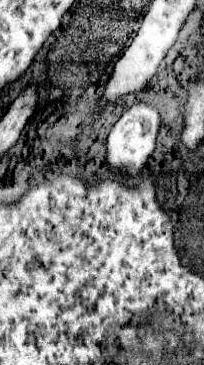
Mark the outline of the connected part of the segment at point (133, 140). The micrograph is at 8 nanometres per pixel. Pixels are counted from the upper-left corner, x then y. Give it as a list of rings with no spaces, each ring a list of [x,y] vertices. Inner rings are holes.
[[[135,101],[131,107],[127,107],[107,137],[107,163],[109,163],[109,167],[113,171],[121,171],[127,175],[139,175],[139,171],[143,169],[143,165],[147,163],[149,155],[155,149],[159,125],[161,125],[161,117],[153,105],[149,105],[145,101]]]

